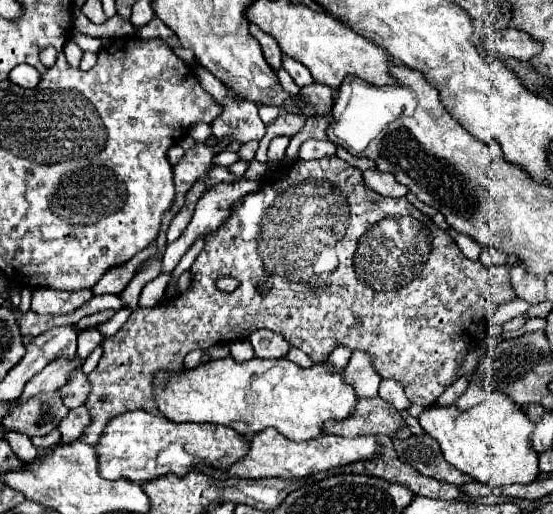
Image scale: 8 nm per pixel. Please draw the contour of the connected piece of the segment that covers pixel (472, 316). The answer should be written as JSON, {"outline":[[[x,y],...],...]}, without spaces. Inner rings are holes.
{"outline":[[[323,157],[323,159],[313,159],[313,161],[297,161],[295,165],[291,165],[291,173],[273,173],[273,175],[267,175],[265,179],[283,179],[283,181],[265,181],[261,185],[261,189],[257,193],[251,193],[247,195],[243,201],[239,201],[235,207],[233,207],[233,213],[231,217],[221,225],[219,231],[211,233],[205,237],[205,247],[203,251],[197,255],[195,263],[191,265],[191,273],[193,273],[193,283],[191,283],[191,289],[169,299],[169,301],[163,301],[151,309],[137,309],[129,315],[127,323],[113,335],[113,337],[107,337],[103,339],[103,357],[99,361],[99,365],[95,367],[95,371],[91,371],[87,375],[89,383],[91,383],[91,393],[85,401],[85,407],[89,409],[89,415],[91,415],[91,423],[85,427],[85,433],[79,437],[81,443],[87,443],[87,445],[97,445],[99,439],[101,439],[101,433],[105,429],[105,425],[121,415],[121,413],[127,413],[127,411],[135,411],[135,409],[143,409],[147,413],[159,413],[157,409],[157,399],[153,395],[153,379],[159,371],[163,373],[181,373],[185,369],[183,365],[183,359],[189,351],[193,349],[205,349],[205,347],[211,347],[211,345],[219,345],[219,343],[229,343],[229,341],[235,341],[235,339],[243,339],[247,333],[253,333],[257,329],[271,329],[273,333],[279,333],[281,337],[285,337],[293,347],[299,347],[303,349],[313,361],[323,361],[329,357],[329,353],[339,347],[339,345],[345,345],[349,349],[367,349],[369,353],[375,353],[375,369],[379,369],[379,375],[381,377],[391,377],[395,381],[399,381],[407,393],[407,397],[413,401],[413,403],[419,403],[423,407],[429,407],[435,403],[435,399],[445,391],[447,385],[451,385],[455,379],[459,379],[459,375],[463,373],[461,371],[461,361],[467,353],[467,347],[481,341],[485,337],[485,329],[487,329],[487,323],[489,319],[493,317],[495,309],[507,301],[511,301],[515,297],[515,291],[511,289],[511,283],[509,283],[509,267],[503,265],[503,267],[495,267],[493,271],[493,281],[491,281],[491,271],[481,263],[481,261],[471,261],[467,259],[457,243],[453,241],[453,237],[439,229],[431,217],[423,215],[421,211],[417,211],[405,197],[399,197],[399,199],[389,199],[389,197],[383,197],[379,193],[375,193],[373,189],[365,187],[363,185],[363,179],[361,179],[361,171],[351,167],[347,161],[339,159],[339,157]],[[279,197],[287,197],[287,241],[291,241],[291,257],[287,257],[287,261],[291,261],[291,265],[283,265],[283,273],[279,273],[279,269],[267,269],[267,261],[263,261],[263,253],[259,253],[259,233],[263,233],[263,217],[267,217],[267,209],[275,209],[275,201],[279,201]],[[363,237],[363,283],[359,281],[357,273],[355,273],[355,253],[359,249],[359,241]],[[221,277],[233,277],[239,281],[239,287],[235,291],[219,291],[217,289],[217,279]],[[259,281],[267,281],[271,283],[271,295],[267,297],[261,297],[259,291],[257,291],[257,283]]]}

